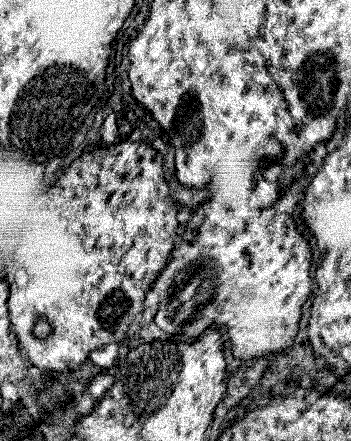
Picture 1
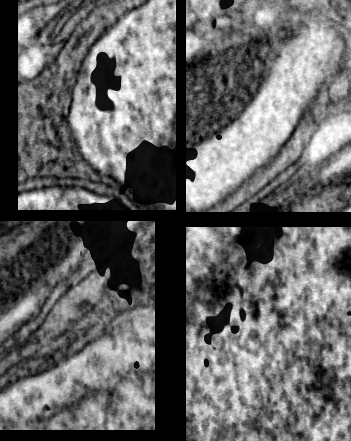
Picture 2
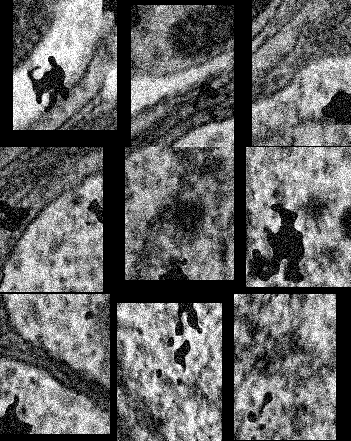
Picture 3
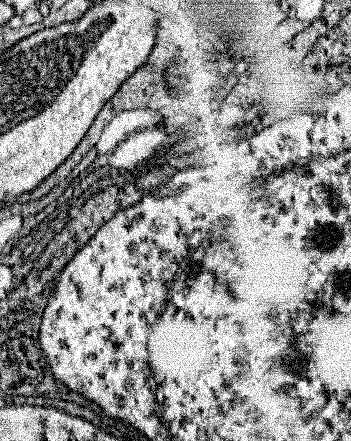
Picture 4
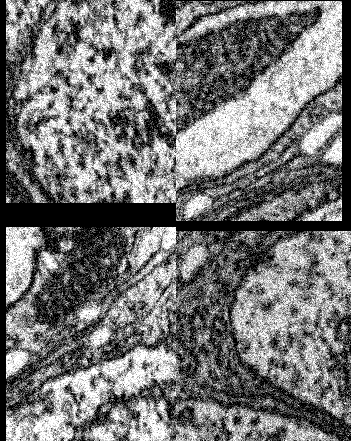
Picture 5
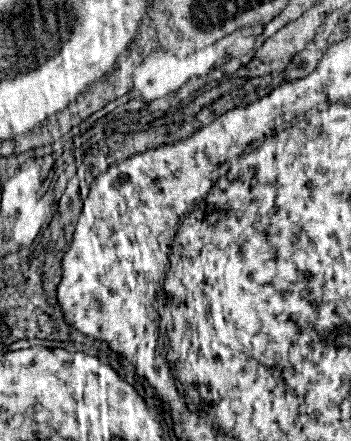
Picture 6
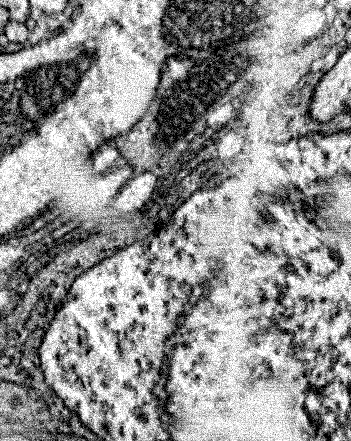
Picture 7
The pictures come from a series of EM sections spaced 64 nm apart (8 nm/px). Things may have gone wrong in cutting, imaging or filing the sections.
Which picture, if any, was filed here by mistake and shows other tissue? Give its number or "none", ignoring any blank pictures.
1

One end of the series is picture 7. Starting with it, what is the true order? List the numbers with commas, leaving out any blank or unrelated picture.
7, 5, 4, 2, 3, 6

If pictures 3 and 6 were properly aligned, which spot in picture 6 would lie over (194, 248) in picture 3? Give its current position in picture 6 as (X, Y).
(213, 242)

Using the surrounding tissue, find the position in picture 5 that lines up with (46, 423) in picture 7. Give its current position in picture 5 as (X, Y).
(236, 392)

